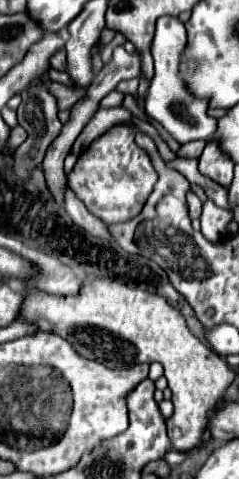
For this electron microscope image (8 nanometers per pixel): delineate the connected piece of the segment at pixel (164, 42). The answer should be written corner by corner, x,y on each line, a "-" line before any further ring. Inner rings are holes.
161,17
157,21
155,39
151,45
151,53
155,59
155,75
145,97
147,113
153,119
157,119
181,145
195,139
209,139
217,129
217,119
207,115
207,103
195,99
179,77
179,65
183,57
181,53
185,51
185,45
187,45
185,25
177,17

